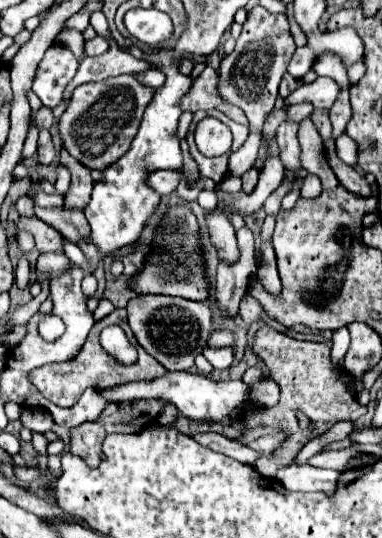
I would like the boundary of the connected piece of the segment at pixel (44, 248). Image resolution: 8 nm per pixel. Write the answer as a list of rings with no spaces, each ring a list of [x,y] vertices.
[[[19,216],[17,230],[31,232],[39,252],[63,252],[63,246],[61,246],[63,236],[55,228],[49,228],[49,224],[43,224],[41,220],[37,220],[35,216],[31,218]]]

